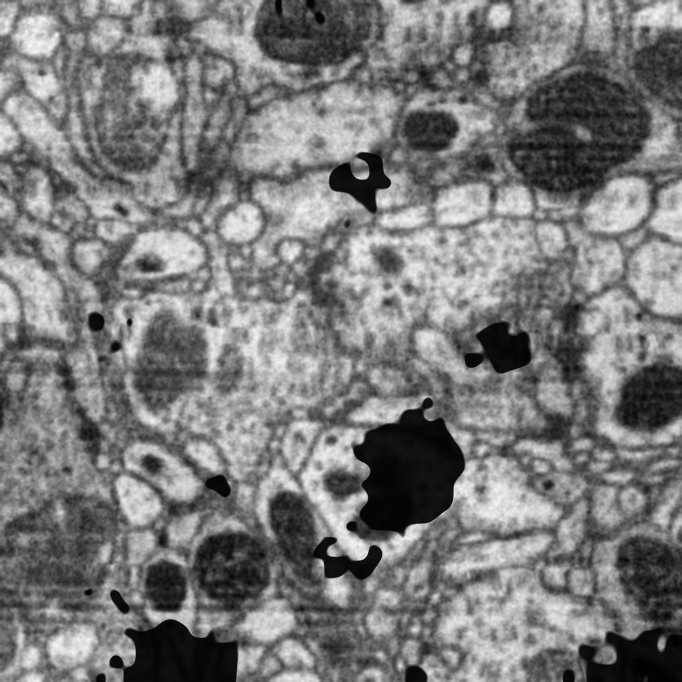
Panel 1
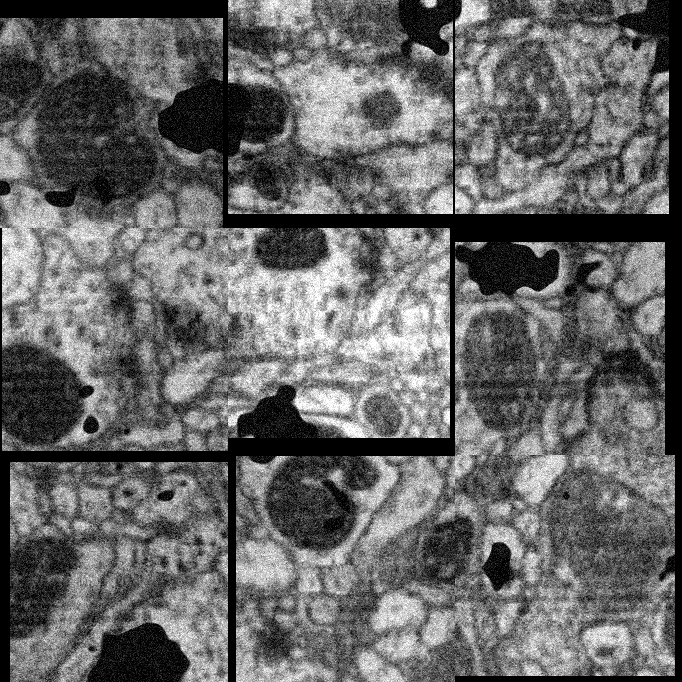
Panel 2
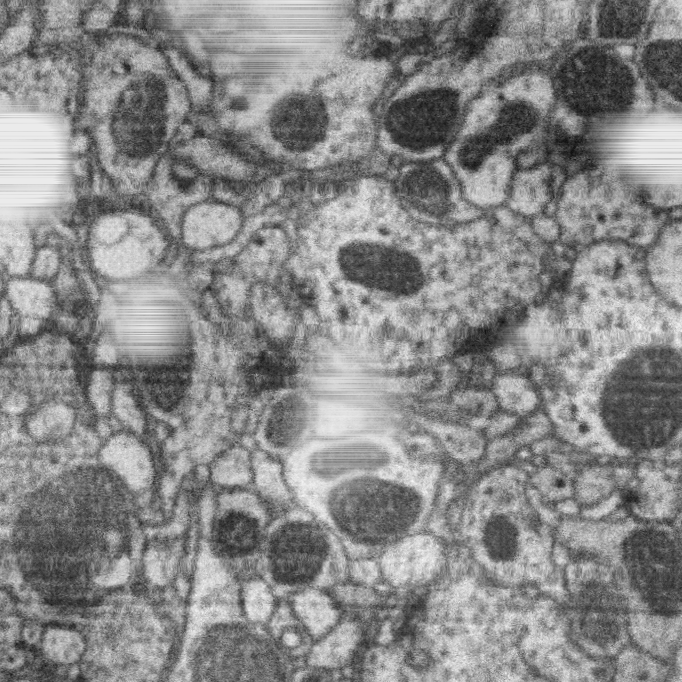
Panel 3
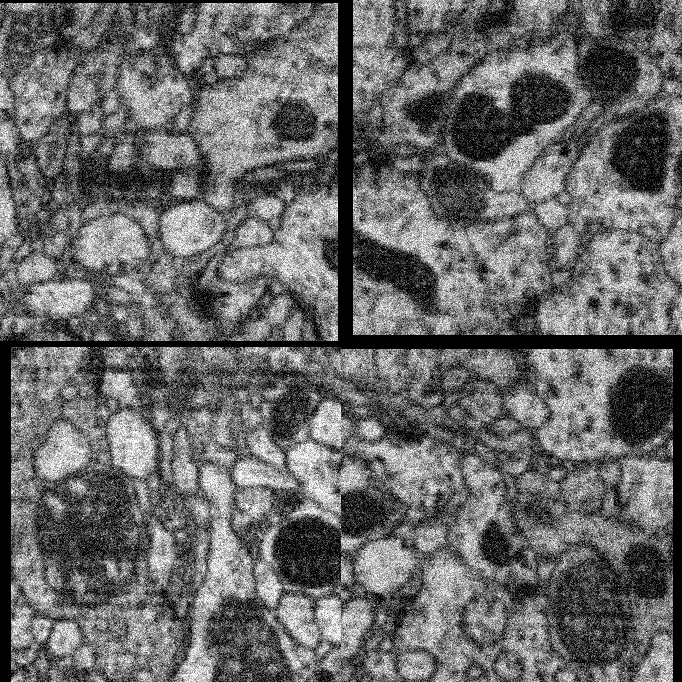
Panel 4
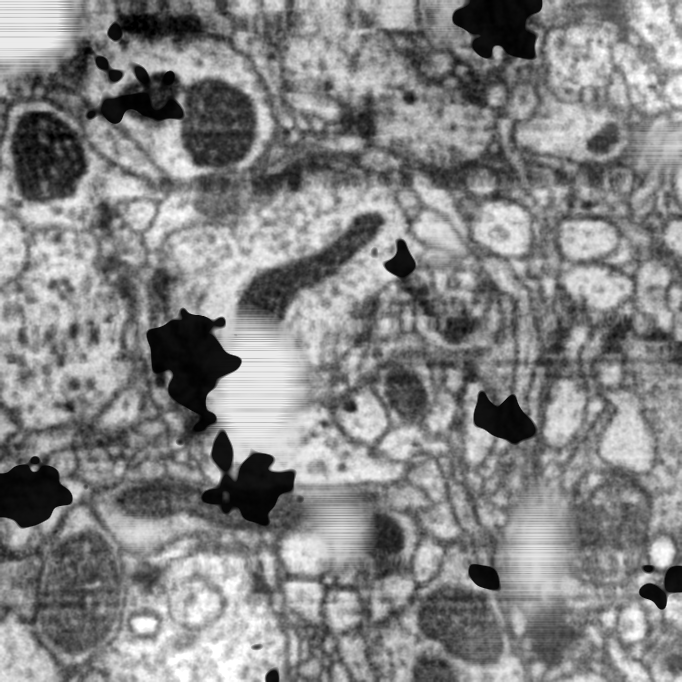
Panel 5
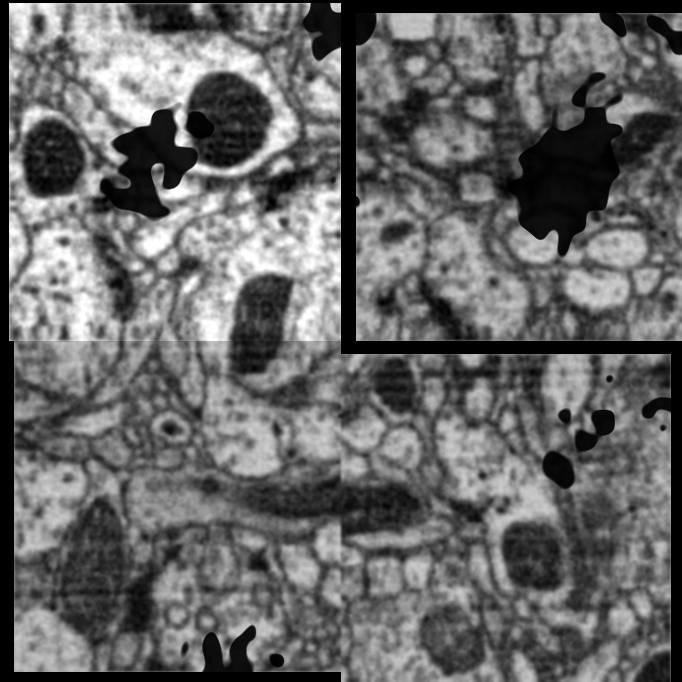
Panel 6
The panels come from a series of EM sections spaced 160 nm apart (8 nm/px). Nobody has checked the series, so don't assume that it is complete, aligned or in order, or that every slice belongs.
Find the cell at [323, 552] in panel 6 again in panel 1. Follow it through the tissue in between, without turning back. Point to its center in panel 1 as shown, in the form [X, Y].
[464, 565]

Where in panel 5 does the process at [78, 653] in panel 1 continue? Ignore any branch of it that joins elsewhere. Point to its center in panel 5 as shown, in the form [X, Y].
[634, 627]

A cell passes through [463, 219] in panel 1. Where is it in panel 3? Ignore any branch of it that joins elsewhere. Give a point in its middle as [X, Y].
[510, 115]

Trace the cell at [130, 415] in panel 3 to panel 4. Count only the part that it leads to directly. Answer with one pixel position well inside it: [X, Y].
[117, 384]

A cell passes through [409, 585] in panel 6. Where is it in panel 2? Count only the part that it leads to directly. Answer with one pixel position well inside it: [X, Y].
[441, 630]

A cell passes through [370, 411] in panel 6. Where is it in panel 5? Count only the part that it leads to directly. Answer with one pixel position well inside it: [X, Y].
[360, 413]

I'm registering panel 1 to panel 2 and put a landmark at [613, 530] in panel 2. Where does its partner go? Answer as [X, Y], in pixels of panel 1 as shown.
[60, 536]

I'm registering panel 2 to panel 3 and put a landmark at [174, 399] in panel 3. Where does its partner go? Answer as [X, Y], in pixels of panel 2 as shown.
[490, 413]

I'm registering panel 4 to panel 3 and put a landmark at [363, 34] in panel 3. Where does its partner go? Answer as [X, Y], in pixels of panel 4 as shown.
[375, 27]

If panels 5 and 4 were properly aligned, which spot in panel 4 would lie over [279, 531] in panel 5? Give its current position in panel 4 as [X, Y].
[393, 538]

